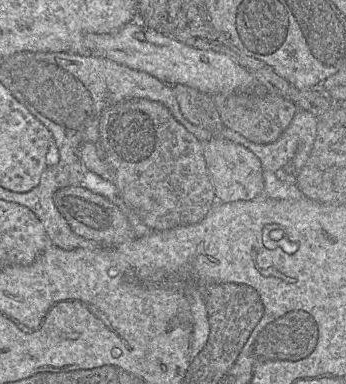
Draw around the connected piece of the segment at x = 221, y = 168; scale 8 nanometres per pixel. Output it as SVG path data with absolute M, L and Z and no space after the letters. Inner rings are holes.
M223 138L202 143L207 170L213 181L216 202L252 200L264 190L263 168L258 157L244 146Z

